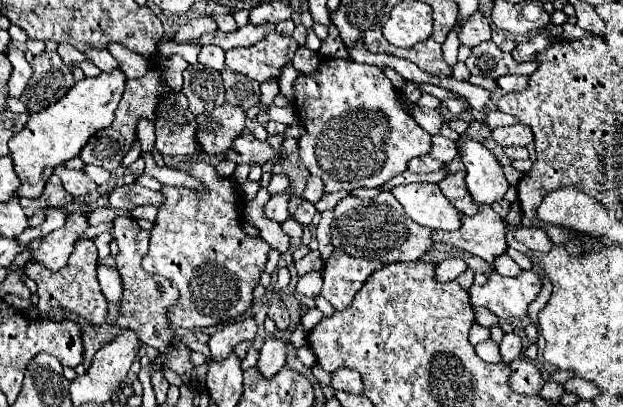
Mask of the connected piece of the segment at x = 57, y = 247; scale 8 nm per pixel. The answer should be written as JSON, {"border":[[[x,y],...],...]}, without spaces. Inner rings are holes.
{"border":[[[79,211],[67,213],[65,225],[53,233],[49,233],[37,251],[33,251],[33,259],[37,263],[49,267],[51,271],[63,269],[67,265],[69,255],[73,253],[73,245],[77,239],[81,239],[83,231],[89,227],[89,215],[91,211]]]}

